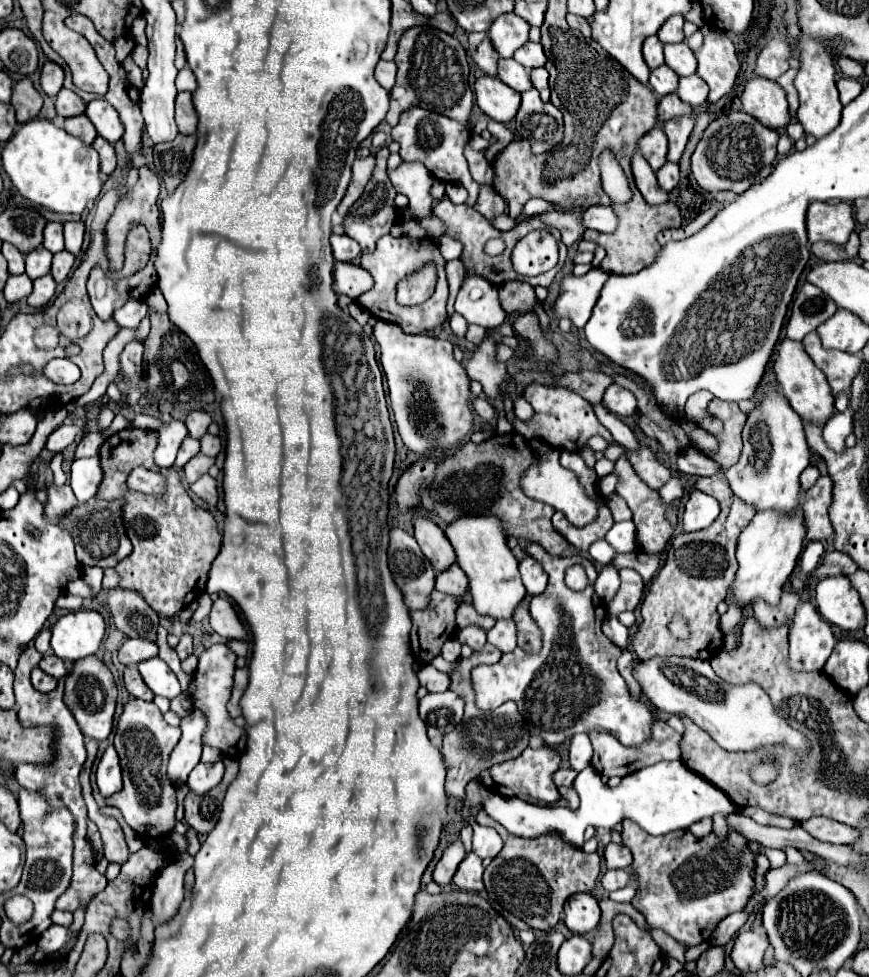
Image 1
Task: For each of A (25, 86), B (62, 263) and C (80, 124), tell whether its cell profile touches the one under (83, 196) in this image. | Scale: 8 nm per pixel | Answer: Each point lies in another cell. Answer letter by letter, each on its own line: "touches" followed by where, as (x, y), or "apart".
A: touches (28, 121)
B: apart
C: touches (76, 136)

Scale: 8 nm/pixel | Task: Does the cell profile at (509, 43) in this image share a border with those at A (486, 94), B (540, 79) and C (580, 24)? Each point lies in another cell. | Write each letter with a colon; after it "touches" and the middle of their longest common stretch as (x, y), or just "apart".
A: apart
B: apart
C: apart

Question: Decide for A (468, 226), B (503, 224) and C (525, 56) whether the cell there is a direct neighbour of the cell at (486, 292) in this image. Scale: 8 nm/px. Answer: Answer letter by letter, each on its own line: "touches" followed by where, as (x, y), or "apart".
A: touches (483, 278)
B: apart
C: apart

